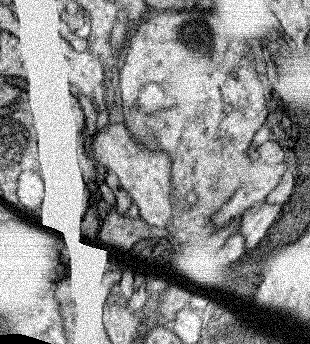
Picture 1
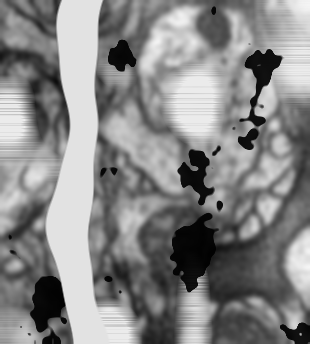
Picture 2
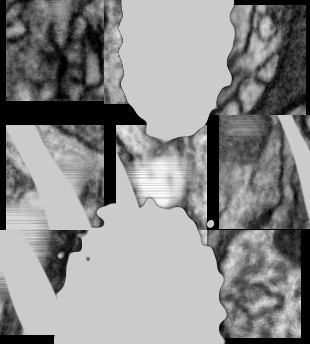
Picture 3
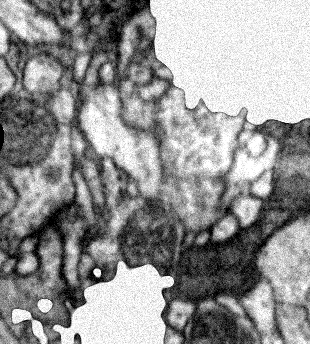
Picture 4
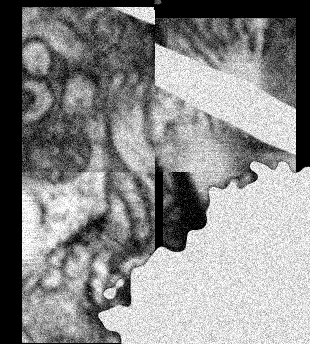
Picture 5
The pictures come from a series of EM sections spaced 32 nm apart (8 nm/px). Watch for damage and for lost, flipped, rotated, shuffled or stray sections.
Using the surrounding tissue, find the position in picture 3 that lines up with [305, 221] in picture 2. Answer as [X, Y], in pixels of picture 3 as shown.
[285, 108]

